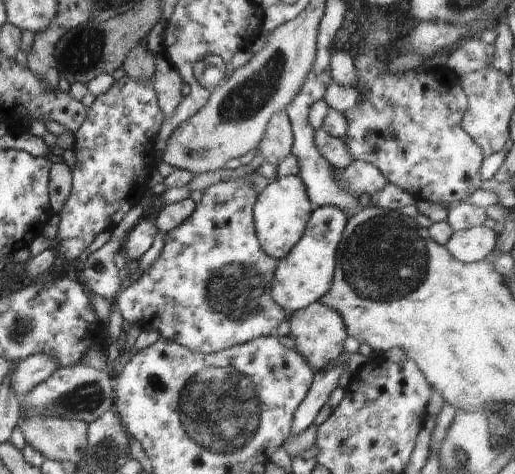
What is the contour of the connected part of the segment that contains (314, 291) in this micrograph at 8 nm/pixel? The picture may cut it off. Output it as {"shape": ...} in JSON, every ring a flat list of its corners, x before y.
{"shape":[[335,206,314,207,302,238,278,261,274,271,272,300,283,309,297,311,321,299,333,283,336,251,348,216]]}

